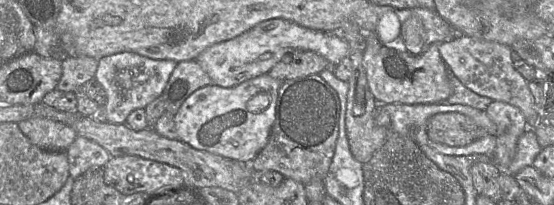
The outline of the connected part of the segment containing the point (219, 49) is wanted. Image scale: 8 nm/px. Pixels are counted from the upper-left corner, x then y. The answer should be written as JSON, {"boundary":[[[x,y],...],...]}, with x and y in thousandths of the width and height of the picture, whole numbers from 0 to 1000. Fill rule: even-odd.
{"boundary":[[[496,88],[468,112],[417,195],[375,229],[352,293],[384,410],[415,429],[484,361],[516,263],[538,249],[565,249],[585,278],[596,327],[603,332],[619,283],[630,273],[632,234],[623,190],[597,156],[565,146],[516,93]]]}

